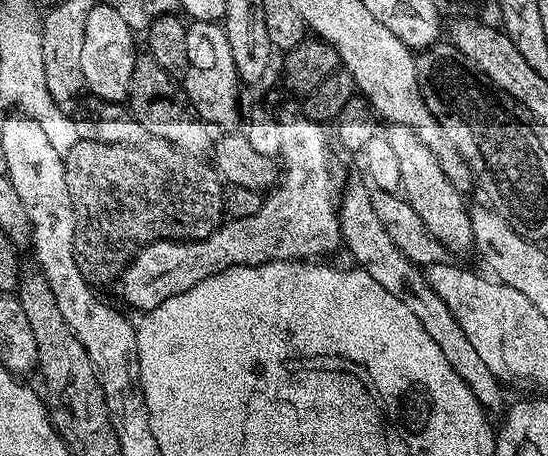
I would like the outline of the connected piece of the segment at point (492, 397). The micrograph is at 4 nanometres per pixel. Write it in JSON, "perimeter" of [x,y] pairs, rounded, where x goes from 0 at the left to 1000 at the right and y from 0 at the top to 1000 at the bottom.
{"perimeter":[[[642,397],[635,399],[633,412],[628,417],[619,465],[626,533],[633,546],[637,542],[639,559],[651,570],[646,572],[650,588],[670,594],[670,603],[677,603],[677,612],[684,612],[684,621],[692,621],[692,629],[699,629],[699,638],[706,638],[706,647],[721,647],[721,656],[728,656],[728,664],[737,664],[757,689],[757,700],[765,700],[765,708],[772,708],[779,735],[786,735],[786,743],[794,743],[801,770],[808,770],[816,796],[823,796],[823,805],[838,822],[838,831],[845,831],[845,840],[852,840],[852,849],[859,849],[859,866],[867,866],[867,875],[874,875],[874,884],[887,901],[911,895],[914,853],[918,853],[916,838],[909,836],[907,825],[896,814],[896,805],[889,805],[889,796],[881,796],[881,785],[869,774],[859,743],[852,743],[845,717],[838,717],[838,708],[830,700],[830,691],[823,691],[816,664],[808,664],[808,656],[801,656],[794,629],[786,629],[777,592],[766,581],[755,581],[743,568],[743,559],[735,559],[735,550],[728,550],[728,542],[721,542],[721,533],[714,526],[714,515],[706,515],[699,489],[692,489],[692,471],[684,471],[684,454],[677,430],[673,432],[675,408],[672,404],[666,408],[659,397]]]}

